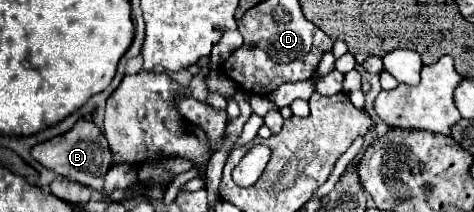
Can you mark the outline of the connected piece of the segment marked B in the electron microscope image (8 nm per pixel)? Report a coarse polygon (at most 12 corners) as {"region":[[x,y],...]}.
{"region":[[82,118],[32,148],[54,174],[100,190],[106,136]]}

